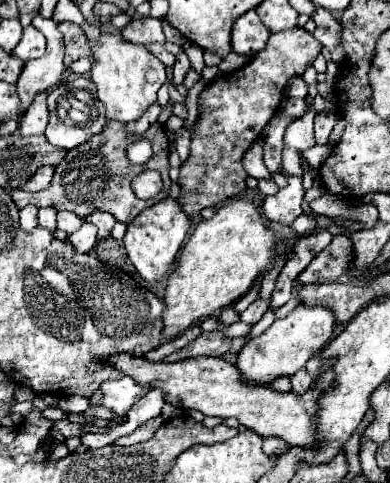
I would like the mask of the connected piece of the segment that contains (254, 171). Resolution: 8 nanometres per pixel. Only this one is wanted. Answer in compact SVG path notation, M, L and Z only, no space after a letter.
M259 138L243 156L243 166L249 176L257 180L271 179L271 173L263 164L263 138Z

